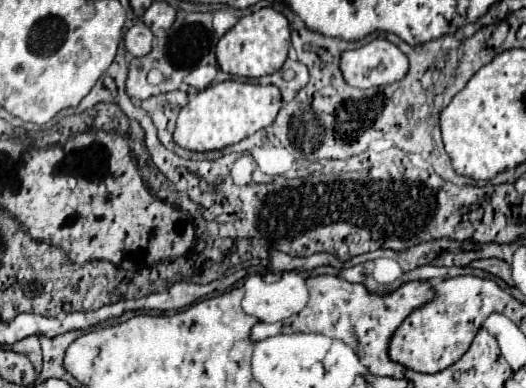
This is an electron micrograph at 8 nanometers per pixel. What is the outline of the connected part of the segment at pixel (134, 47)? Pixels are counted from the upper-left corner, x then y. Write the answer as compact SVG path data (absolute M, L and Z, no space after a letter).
M137 21L125 35L125 49L131 57L143 57L151 51L153 43L153 33L143 21Z

